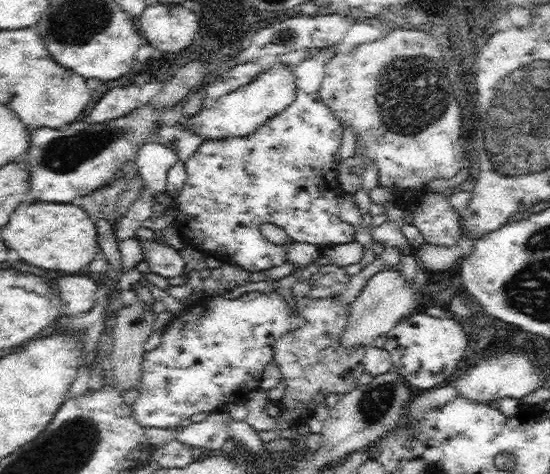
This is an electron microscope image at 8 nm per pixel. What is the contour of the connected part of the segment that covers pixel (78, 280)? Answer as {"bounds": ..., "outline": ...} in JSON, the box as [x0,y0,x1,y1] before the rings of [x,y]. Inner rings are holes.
{"bounds":[58,272,98,317],"outline":[[[86,272],[82,275],[62,275],[58,279],[58,287],[62,309],[68,317],[83,314],[96,303],[94,294],[98,285]]]}

